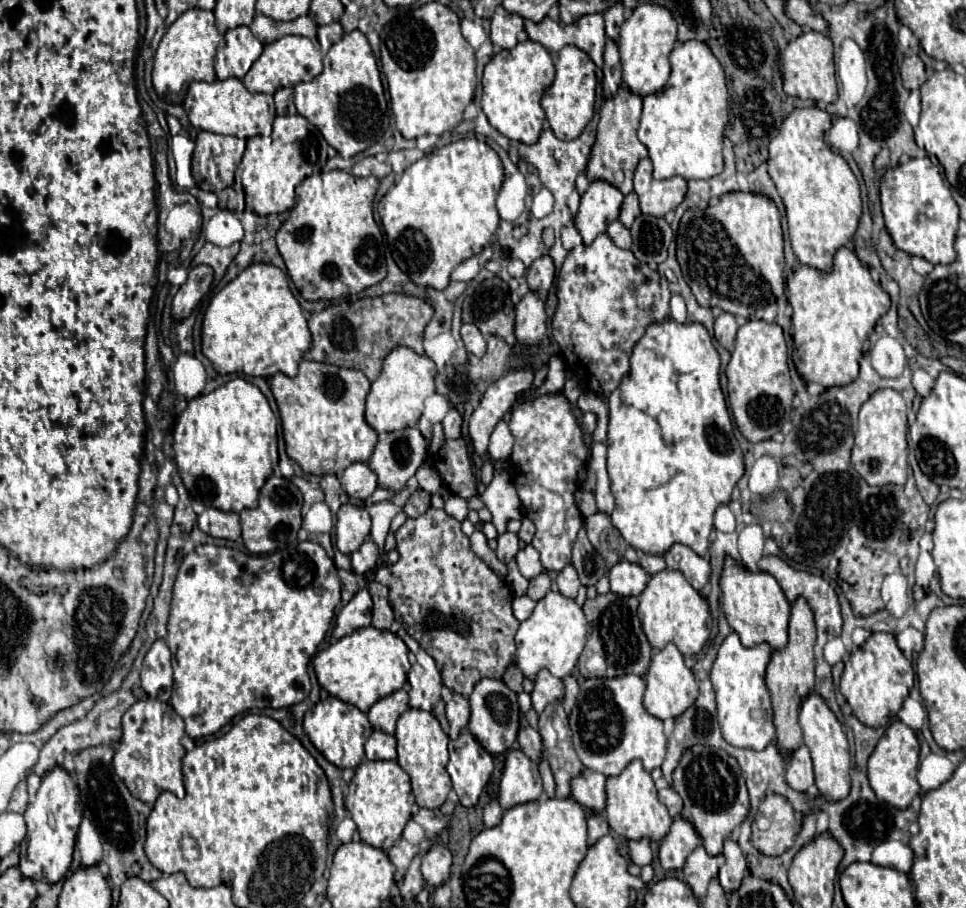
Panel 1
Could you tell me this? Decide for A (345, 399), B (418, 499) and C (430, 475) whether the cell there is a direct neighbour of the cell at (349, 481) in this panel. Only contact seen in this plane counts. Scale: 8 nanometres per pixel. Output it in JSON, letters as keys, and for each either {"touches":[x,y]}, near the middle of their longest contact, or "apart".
{"A":{"touches":[352,463]},"B":"apart","C":"apart"}

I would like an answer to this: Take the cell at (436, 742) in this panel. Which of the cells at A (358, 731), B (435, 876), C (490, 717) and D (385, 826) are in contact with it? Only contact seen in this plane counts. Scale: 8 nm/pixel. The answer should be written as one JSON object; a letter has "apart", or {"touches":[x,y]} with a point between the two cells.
{"A":"apart","B":"apart","C":"apart","D":{"touches":[410,781]}}

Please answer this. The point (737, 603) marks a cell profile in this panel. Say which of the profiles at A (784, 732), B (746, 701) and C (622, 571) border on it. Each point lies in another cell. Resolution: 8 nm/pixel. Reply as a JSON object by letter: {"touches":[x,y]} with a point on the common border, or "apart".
{"A":{"touches":[787,629]},"B":{"touches":[751,645]},"C":"apart"}

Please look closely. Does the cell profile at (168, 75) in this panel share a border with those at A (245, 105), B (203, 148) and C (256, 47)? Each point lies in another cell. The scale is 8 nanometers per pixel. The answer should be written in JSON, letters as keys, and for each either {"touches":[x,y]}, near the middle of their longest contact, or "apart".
{"A":{"touches":[191,83]},"B":"apart","C":{"touches":[215,55]}}

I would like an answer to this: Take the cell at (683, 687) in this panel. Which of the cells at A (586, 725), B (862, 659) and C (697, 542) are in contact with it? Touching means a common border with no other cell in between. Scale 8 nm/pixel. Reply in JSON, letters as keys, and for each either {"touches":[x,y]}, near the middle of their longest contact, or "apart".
{"A":{"touches":[644,706]},"B":"apart","C":"apart"}

